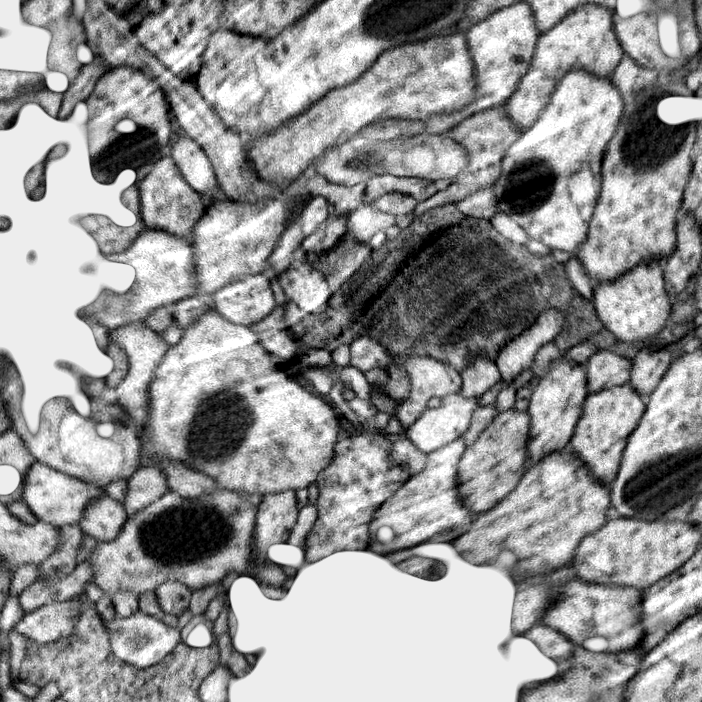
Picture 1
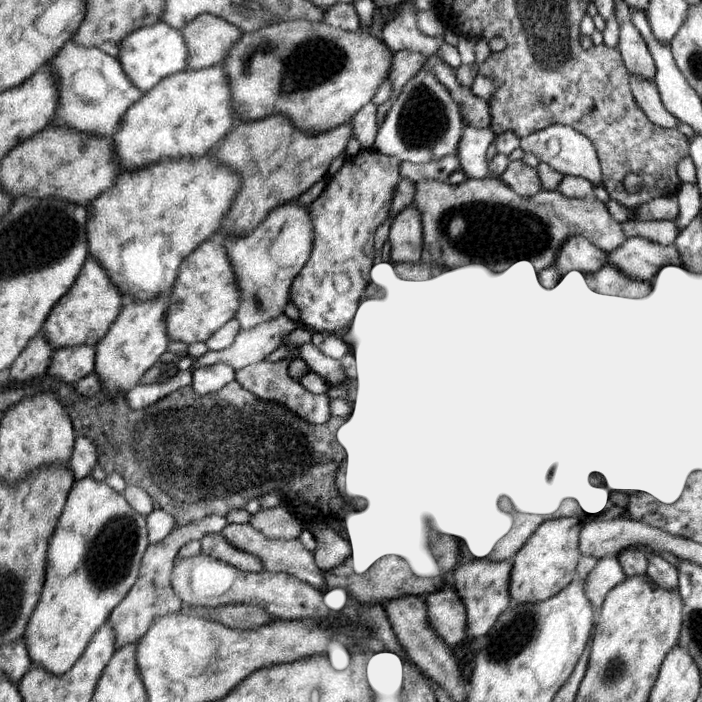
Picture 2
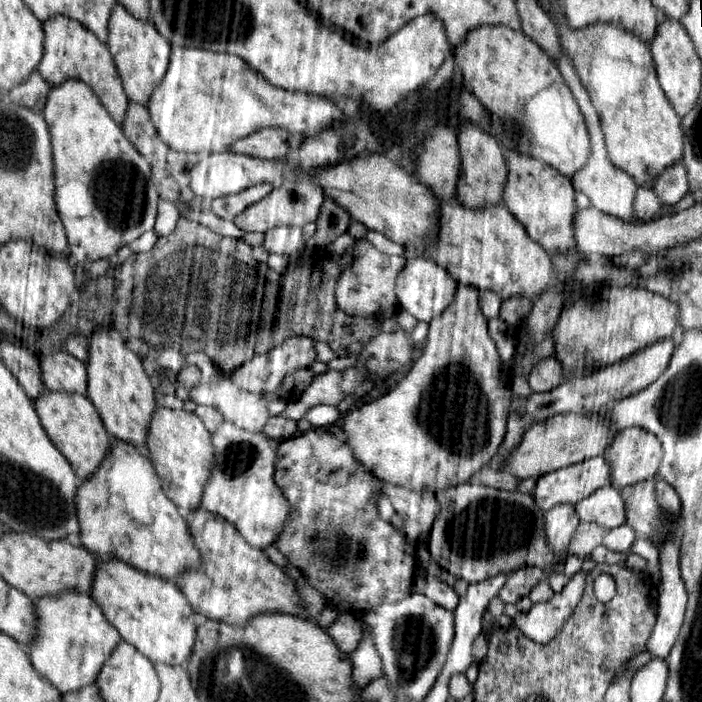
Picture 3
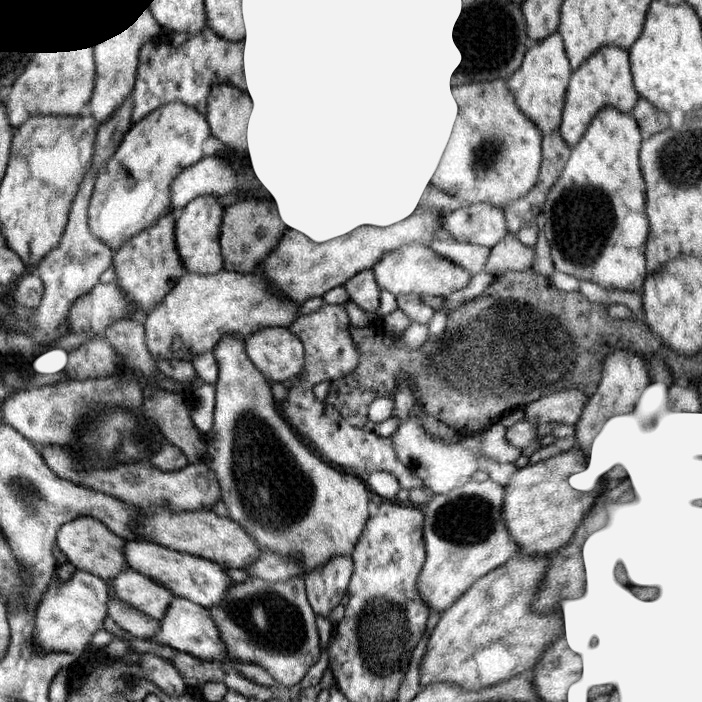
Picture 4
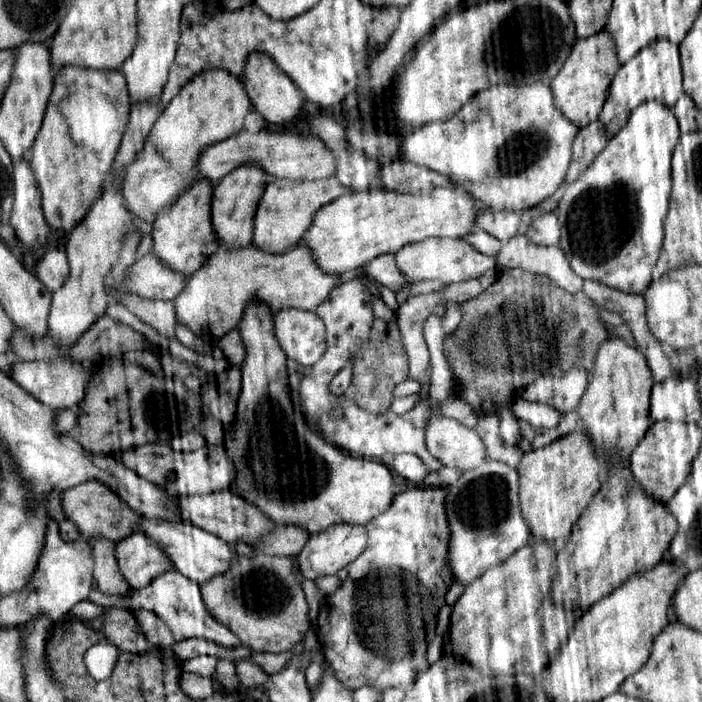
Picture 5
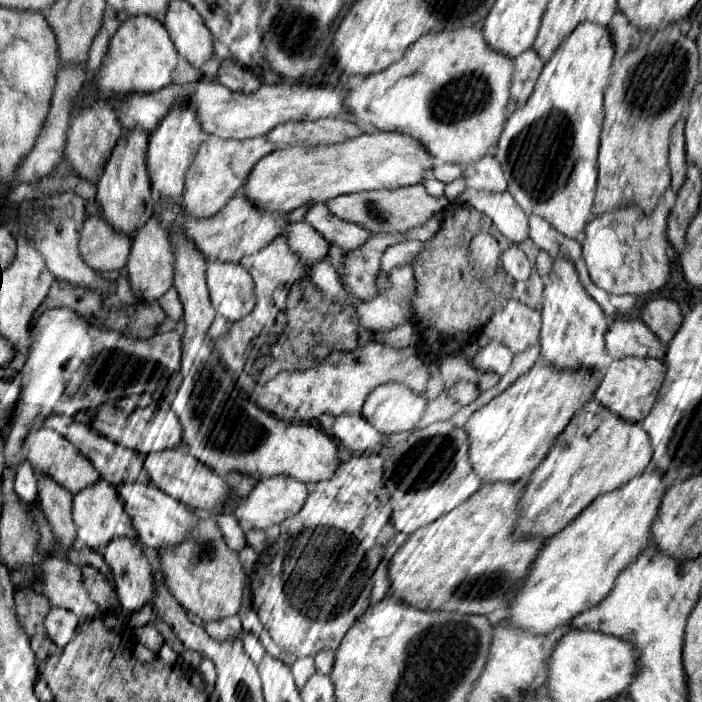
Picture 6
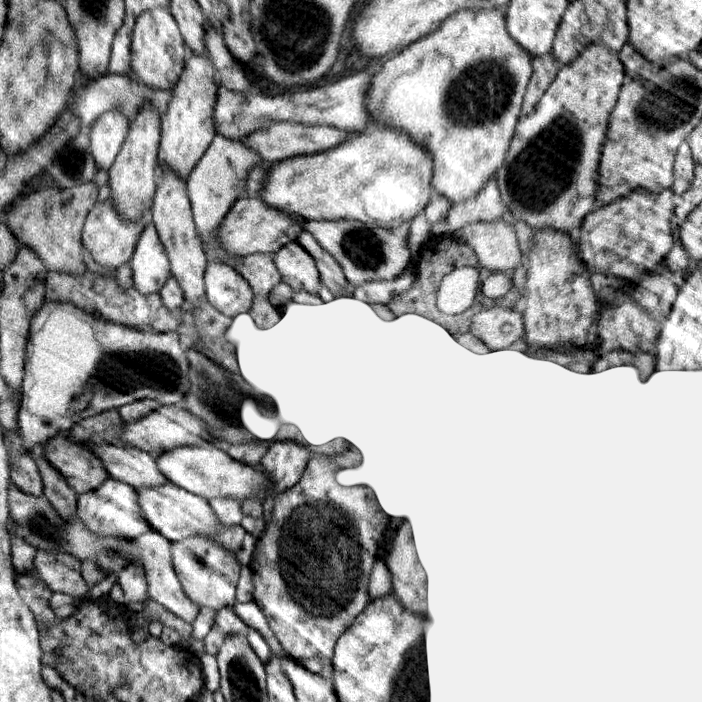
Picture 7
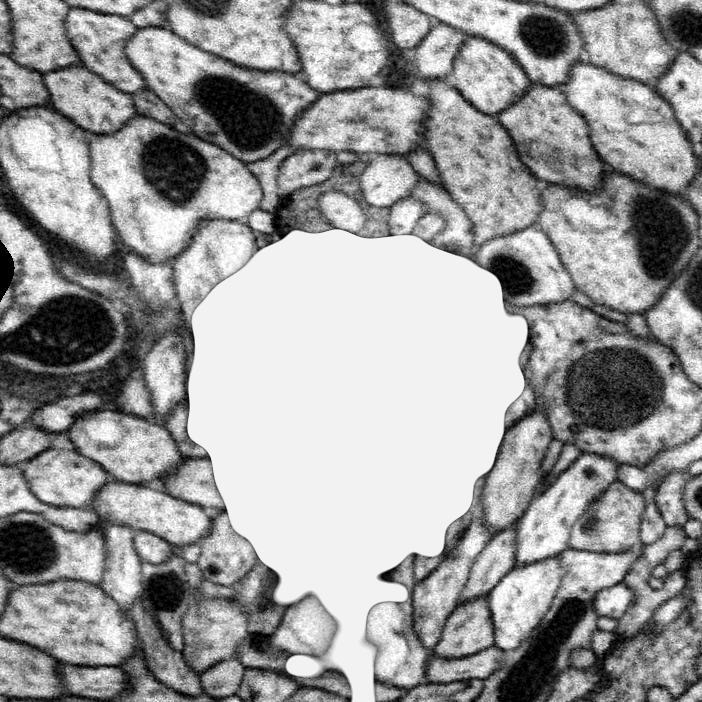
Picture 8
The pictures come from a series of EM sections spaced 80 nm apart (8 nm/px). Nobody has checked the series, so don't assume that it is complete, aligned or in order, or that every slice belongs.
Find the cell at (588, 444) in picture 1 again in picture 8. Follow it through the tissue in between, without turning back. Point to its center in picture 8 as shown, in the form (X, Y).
(493, 79)

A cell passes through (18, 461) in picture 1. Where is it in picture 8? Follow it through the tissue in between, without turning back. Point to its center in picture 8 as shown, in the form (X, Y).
(470, 628)

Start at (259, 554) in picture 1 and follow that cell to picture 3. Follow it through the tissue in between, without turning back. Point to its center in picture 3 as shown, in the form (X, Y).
(416, 509)

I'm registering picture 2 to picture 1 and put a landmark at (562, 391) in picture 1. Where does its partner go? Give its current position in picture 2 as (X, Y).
(131, 345)

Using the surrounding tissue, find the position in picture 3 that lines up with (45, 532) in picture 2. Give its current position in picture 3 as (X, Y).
(51, 211)

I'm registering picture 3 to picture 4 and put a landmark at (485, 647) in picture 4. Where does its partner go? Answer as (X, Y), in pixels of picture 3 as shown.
(221, 582)

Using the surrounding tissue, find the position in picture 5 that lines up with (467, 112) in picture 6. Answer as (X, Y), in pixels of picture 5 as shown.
(533, 165)

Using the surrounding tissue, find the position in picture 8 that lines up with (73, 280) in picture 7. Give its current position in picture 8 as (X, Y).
(266, 603)

